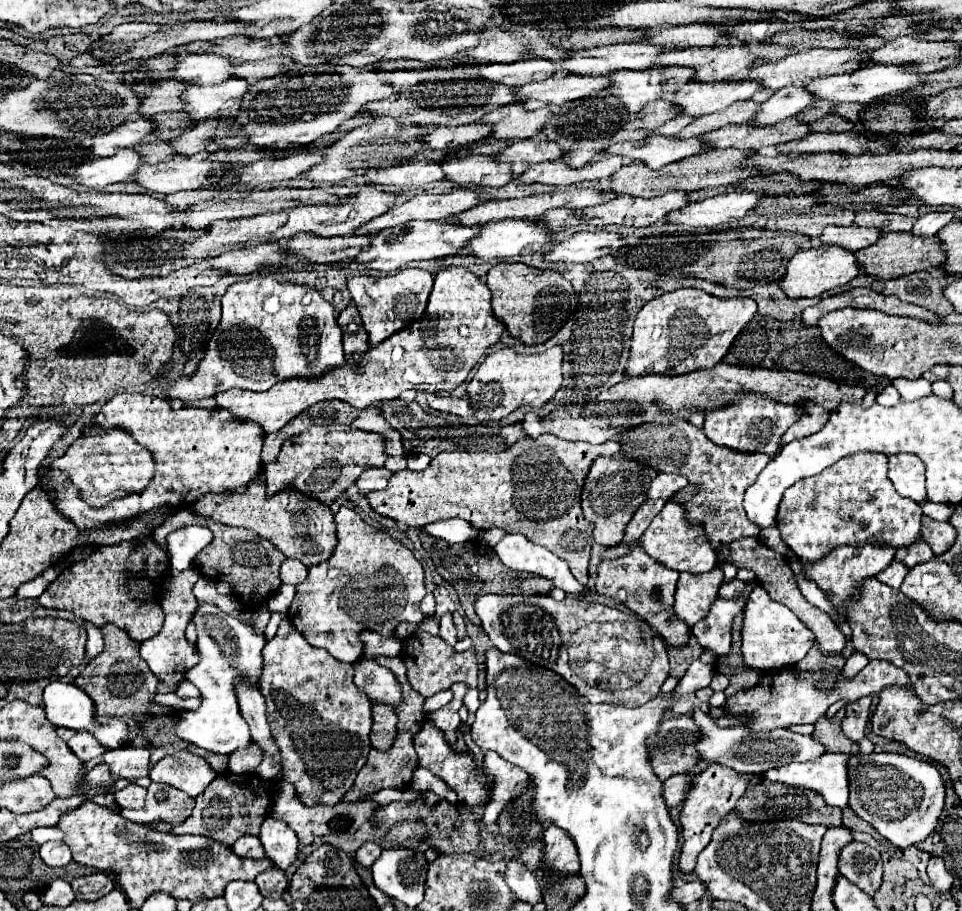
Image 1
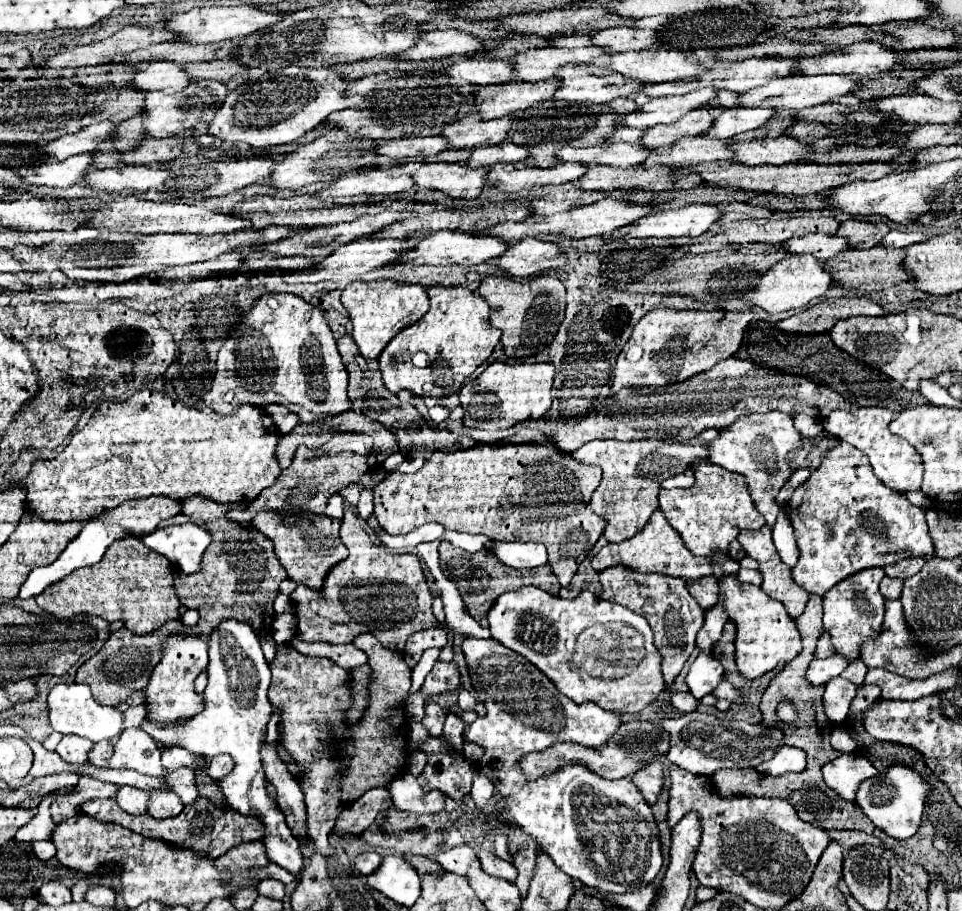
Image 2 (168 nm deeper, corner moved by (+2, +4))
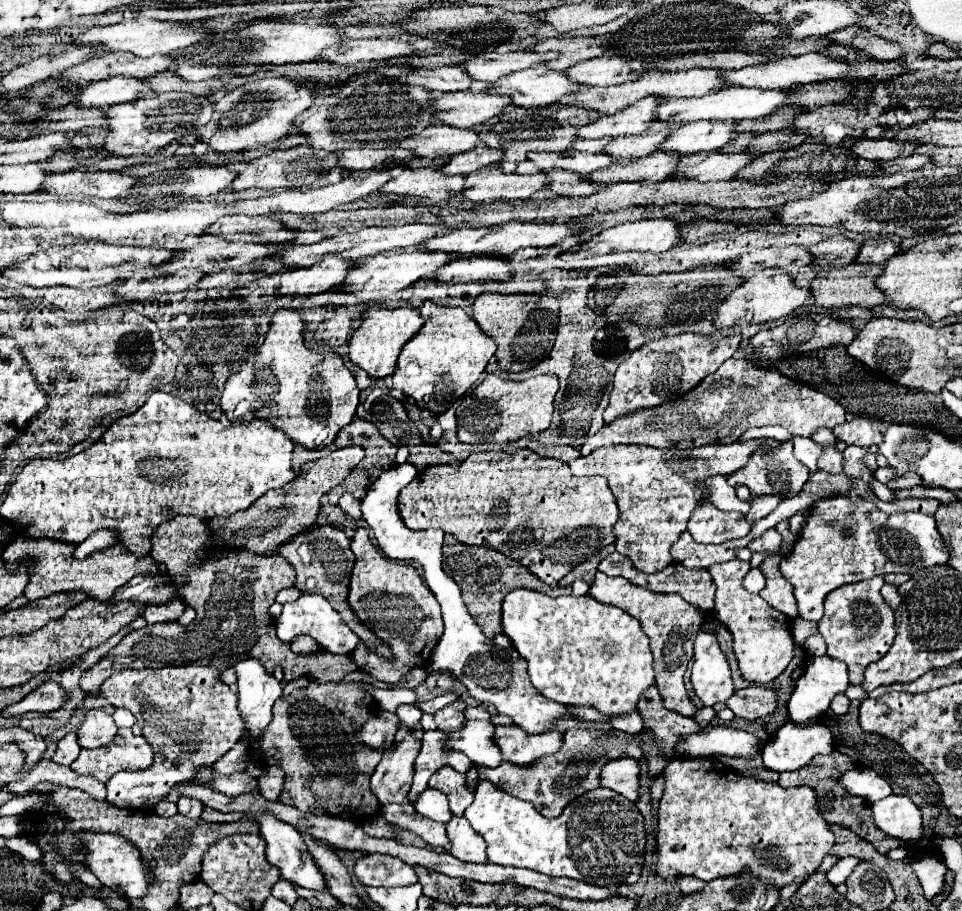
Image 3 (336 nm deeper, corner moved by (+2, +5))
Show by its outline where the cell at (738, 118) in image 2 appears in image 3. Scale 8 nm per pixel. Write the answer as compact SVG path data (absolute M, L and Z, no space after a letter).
M691 122L675 128L657 150L675 152L679 156L719 150L735 138L733 126L735 122Z

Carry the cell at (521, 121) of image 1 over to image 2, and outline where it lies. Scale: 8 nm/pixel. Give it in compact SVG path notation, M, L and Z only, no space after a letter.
M477 111L453 125L447 125L441 135L449 139L449 145L455 149L473 149L479 145L497 145L503 143L511 129L511 117L501 117L493 121L481 121Z

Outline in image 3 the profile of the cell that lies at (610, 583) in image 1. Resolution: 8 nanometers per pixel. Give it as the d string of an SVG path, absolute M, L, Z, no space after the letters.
M603 572L595 574L595 580L591 584L589 594L603 602L603 604L613 604L633 618L639 620L641 630L649 636L651 640L651 652L653 652L653 670L655 670L655 684L659 688L659 694L663 698L663 704L667 710L677 712L681 716L693 718L697 714L697 706L691 702L687 696L687 690L683 686L683 674L693 658L693 638L697 636L701 624L703 624L703 614L687 604L681 596L677 594L655 594L647 588L635 586L629 580L623 578L609 578Z

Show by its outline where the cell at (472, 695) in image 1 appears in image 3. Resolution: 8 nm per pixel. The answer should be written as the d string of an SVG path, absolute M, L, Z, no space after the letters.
M447 693L429 701L417 700L414 704L417 705L422 711L433 715L437 710L453 703L455 700L455 694Z

